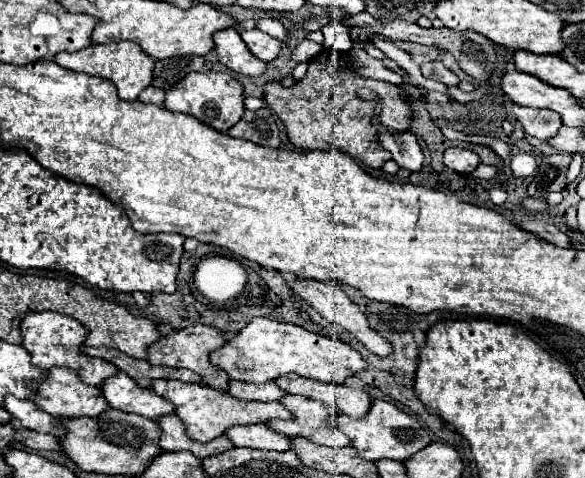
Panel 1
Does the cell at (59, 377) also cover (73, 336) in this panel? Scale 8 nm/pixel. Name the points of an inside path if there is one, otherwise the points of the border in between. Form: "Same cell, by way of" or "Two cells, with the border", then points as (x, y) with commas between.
Two cells, with the border (48, 371), (56, 367), (70, 368), (77, 372), (77, 374), (80, 376), (80, 379), (83, 380), (85, 384), (88, 384), (89, 386), (101, 387)

